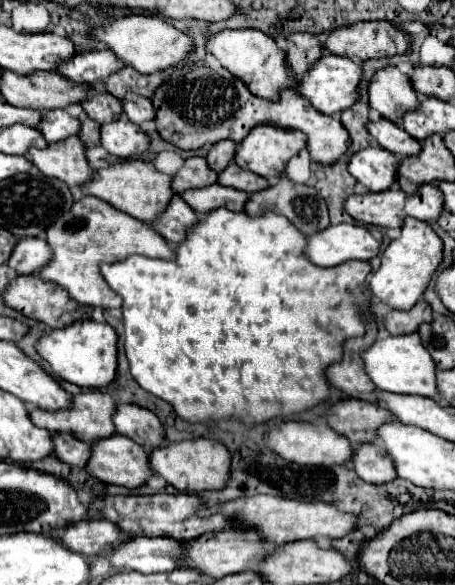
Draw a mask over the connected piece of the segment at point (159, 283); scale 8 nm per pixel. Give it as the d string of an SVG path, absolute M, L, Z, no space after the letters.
M215 209L207 213L203 219L189 229L189 235L181 247L177 247L177 259L147 259L141 255L133 255L125 261L113 265L101 265L101 275L109 283L109 287L123 297L123 323L125 323L125 353L131 363L131 375L135 381L155 397L169 401L179 417L189 423L207 423L221 421L233 417L247 427L267 423L275 417L289 417L299 411L313 409L331 399L331 389L325 377L329 365L341 361L343 343L351 337L361 337L367 331L367 323L377 323L373 313L373 299L367 285L367 275L371 273L369 261L345 261L345 265L337 267L319 267L305 257L307 237L289 223L287 217L265 213L263 217L249 217L247 213L233 213L229 209Z

